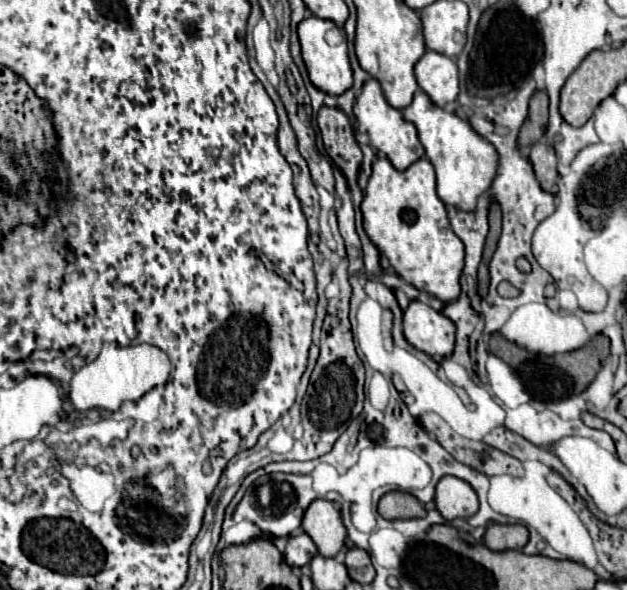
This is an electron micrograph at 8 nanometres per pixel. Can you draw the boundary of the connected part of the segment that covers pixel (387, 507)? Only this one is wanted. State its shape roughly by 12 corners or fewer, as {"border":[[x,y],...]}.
{"border":[[392,491],[378,503],[384,519],[426,517],[410,493]]}

